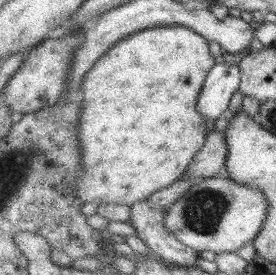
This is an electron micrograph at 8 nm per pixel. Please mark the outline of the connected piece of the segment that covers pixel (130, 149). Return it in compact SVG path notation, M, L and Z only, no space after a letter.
M163 25L163 27L149 27L149 29L140 30L132 35L125 36L124 39L115 43L105 54L101 55L93 67L85 73L78 88L79 91L83 92L83 101L79 102L81 110L79 123L77 123L77 127L79 127L77 129L79 139L77 140L79 140L79 146L81 146L82 175L71 187L71 195L75 194L80 203L113 203L132 206L133 203L149 197L151 193L177 182L184 175L193 155L203 147L206 138L206 119L197 112L195 105L205 77L214 64L215 61L209 52L208 42L201 35L183 25Z

